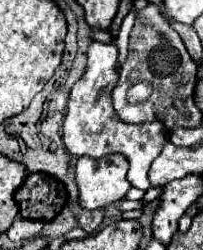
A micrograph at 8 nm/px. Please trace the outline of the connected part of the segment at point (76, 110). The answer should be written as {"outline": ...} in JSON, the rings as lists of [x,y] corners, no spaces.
{"outline":[[[93,41],[87,51],[87,69],[83,77],[73,85],[65,119],[63,119],[63,143],[71,155],[77,157],[105,157],[113,153],[121,153],[129,159],[129,181],[133,187],[147,191],[151,181],[147,181],[147,169],[151,161],[163,151],[163,145],[169,141],[167,129],[163,129],[161,121],[151,123],[125,123],[115,115],[111,105],[111,93],[119,83],[119,49],[115,43],[99,43]]]}

